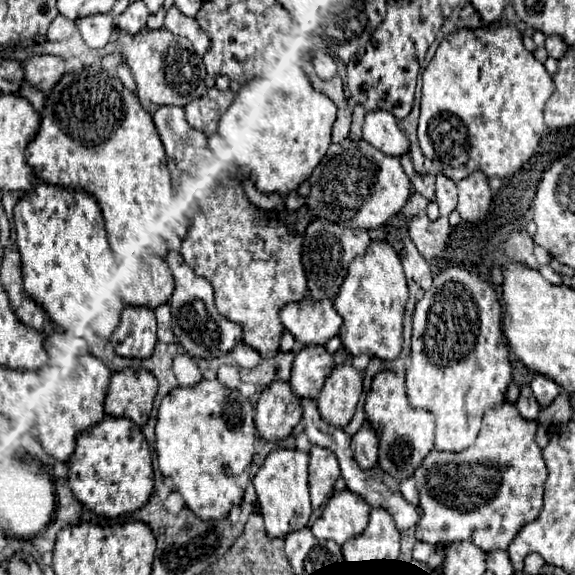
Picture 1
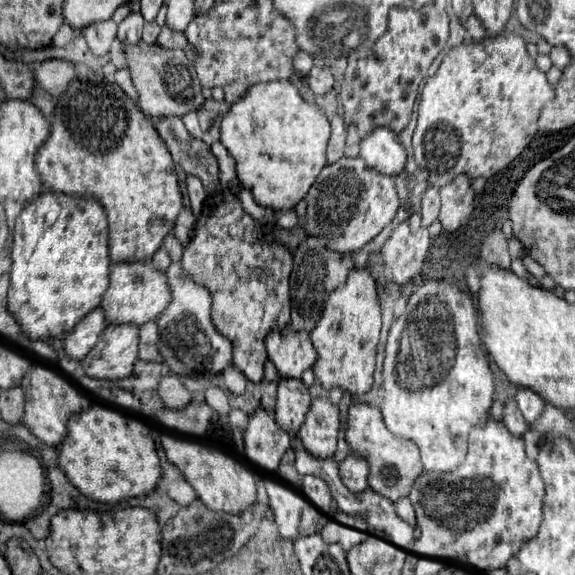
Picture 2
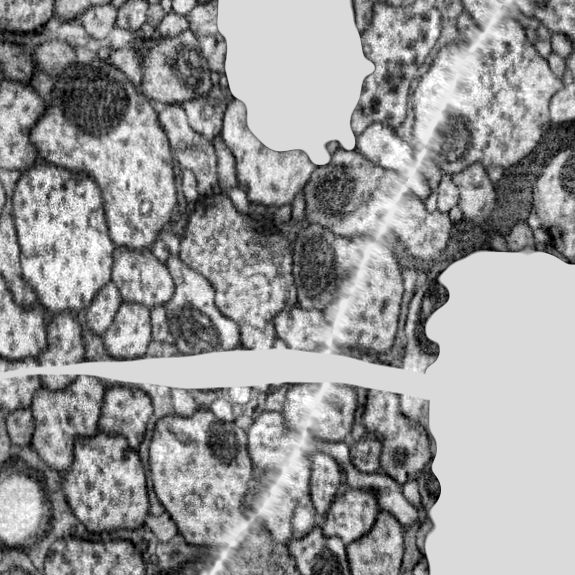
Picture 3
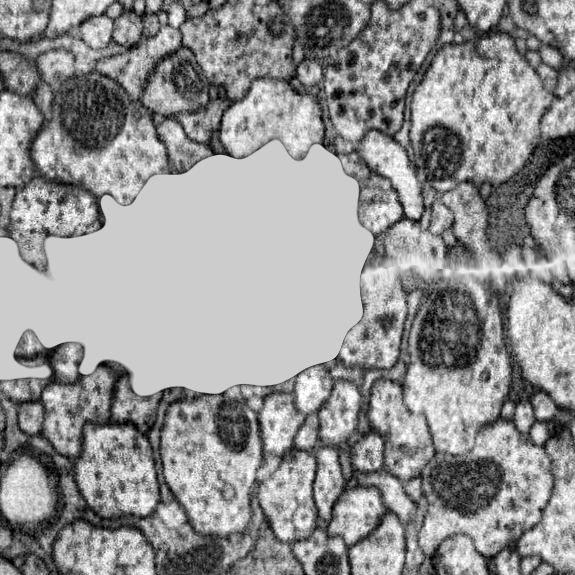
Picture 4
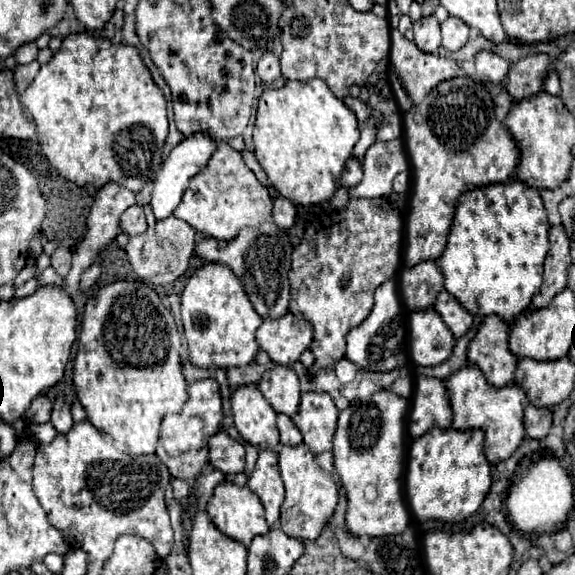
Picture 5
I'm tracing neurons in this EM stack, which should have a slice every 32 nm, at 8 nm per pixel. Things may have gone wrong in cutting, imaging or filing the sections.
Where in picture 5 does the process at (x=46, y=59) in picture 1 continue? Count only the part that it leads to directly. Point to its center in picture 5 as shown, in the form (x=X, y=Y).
(x=487, y=65)

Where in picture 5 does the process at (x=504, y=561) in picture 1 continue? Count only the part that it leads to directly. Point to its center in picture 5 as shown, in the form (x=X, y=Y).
(x=74, y=559)

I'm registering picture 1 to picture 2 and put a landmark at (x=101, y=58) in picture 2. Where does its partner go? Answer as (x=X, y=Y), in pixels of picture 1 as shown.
(x=98, y=52)

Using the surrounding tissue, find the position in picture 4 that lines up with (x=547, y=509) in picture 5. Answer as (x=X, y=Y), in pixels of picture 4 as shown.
(x=21, y=506)

